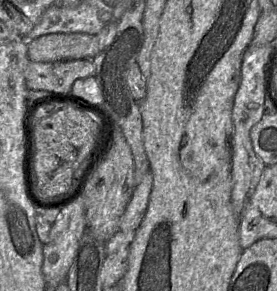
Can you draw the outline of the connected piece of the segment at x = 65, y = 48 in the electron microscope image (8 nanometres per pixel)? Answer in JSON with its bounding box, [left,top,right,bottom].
[28,33,100,62]

